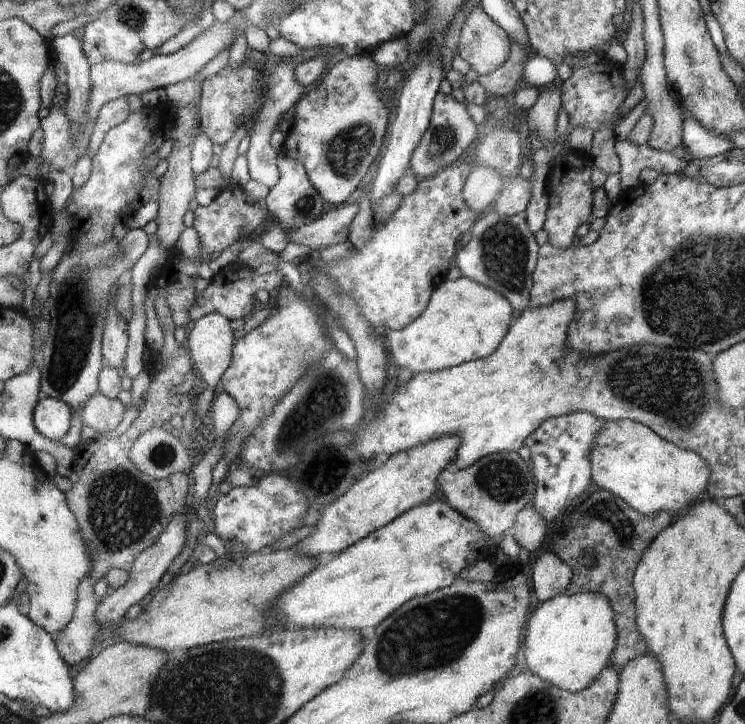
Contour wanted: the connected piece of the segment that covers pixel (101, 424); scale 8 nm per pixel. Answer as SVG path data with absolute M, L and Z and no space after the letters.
M98 392L84 405L81 410L81 419L84 425L104 434L104 432L112 432L122 422L125 410L125 397L111 399Z

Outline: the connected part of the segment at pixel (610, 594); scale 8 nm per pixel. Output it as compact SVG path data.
M600 489L588 496L578 508L550 523L552 550L573 572L566 594L600 593L611 604L617 630L617 645L611 654L611 665L618 670L623 669L633 658L648 652L648 643L644 642L635 621L633 576L652 539L656 538L660 530L664 530L664 526L672 524L672 516L666 511L652 516L641 515L621 498Z

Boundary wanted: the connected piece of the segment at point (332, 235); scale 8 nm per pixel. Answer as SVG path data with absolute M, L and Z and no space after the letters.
M342 204L327 206L324 214L301 226L299 229L289 231L290 242L306 244L312 250L321 251L330 244L340 244L347 240L350 224L358 214L358 204Z

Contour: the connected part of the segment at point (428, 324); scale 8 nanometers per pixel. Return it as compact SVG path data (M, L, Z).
M460 277L454 281L446 278L436 287L426 310L414 322L402 330L391 331L384 336L386 348L390 354L390 363L397 364L400 368L408 368L415 375L423 372L435 373L468 361L486 358L500 346L502 339L507 335L512 324L512 309L512 305L505 296L487 286L466 277Z

